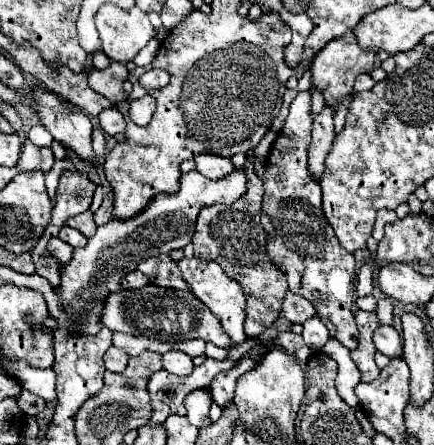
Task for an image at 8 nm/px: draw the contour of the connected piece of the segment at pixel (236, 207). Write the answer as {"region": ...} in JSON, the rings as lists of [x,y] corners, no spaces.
{"region":[[[251,178],[247,192],[231,206],[213,204],[201,210],[193,234],[195,256],[213,258],[229,274],[229,278],[241,284],[247,298],[245,332],[249,338],[257,338],[259,334],[263,334],[265,328],[269,328],[277,320],[283,296],[287,292],[285,274],[267,258],[265,252],[265,230],[261,226],[261,198],[263,182],[259,178]]]}

